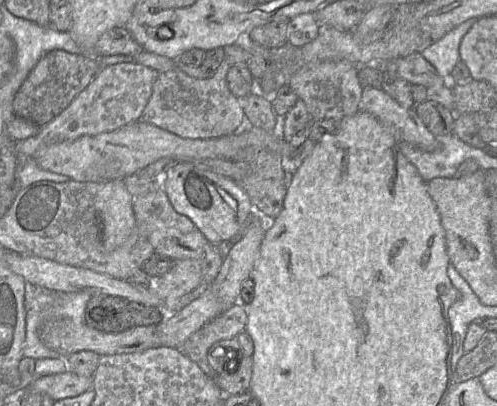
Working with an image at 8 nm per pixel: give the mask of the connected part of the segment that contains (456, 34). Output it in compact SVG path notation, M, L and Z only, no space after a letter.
M480 18L469 19L421 52L422 56L435 67L438 74L449 79L455 65L460 61L459 47L463 37Z

